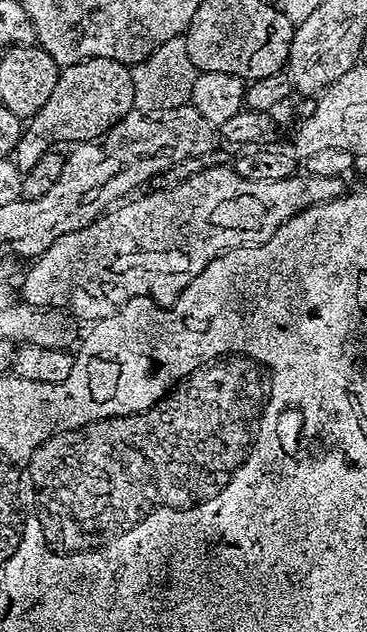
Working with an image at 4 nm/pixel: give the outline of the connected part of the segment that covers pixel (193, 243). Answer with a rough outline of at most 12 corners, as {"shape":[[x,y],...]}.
{"shape":[[205,166],[58,236],[23,301],[101,322],[167,308],[344,178]]}

